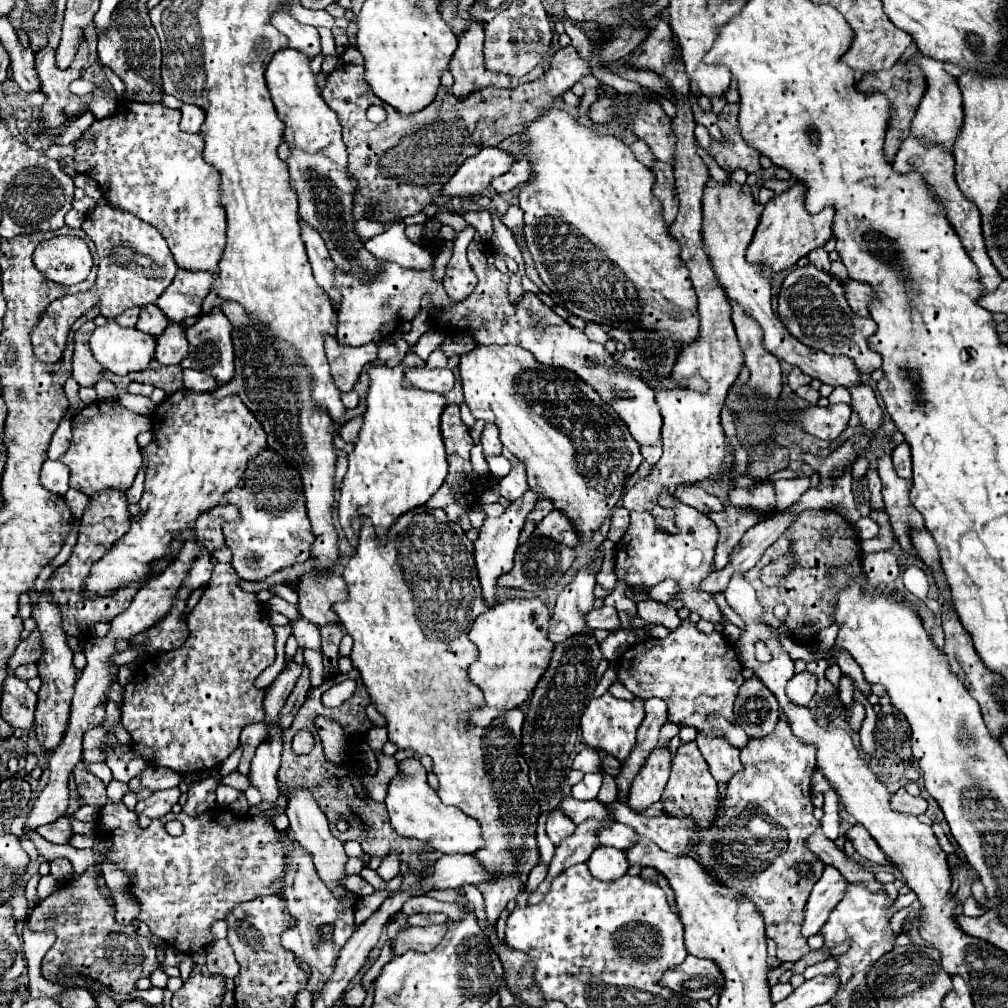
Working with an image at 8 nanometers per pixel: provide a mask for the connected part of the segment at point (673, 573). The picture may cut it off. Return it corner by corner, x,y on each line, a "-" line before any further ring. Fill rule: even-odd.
664,495
660,503
676,511
676,527
680,533
670,535
658,531
650,513
630,513
630,527
626,535
616,543
616,577
626,581
628,587
654,587
654,583
672,577
680,587
678,599
682,599
692,613
698,613
702,619
708,619
712,623
720,623
722,613
714,597
700,593
698,589
700,581
714,571
714,549
718,541
716,523
708,515
696,511
694,507
678,503
668,495

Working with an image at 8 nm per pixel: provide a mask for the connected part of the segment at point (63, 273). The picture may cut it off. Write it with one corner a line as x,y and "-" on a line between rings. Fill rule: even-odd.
70,235
42,241
34,251
38,271
54,283
76,285
82,283
92,269
92,255
88,245

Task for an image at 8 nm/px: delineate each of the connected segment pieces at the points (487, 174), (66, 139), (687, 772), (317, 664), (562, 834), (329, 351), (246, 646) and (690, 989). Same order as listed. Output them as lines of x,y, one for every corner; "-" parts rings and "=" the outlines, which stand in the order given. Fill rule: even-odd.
498,147
484,149
456,171
452,179
448,181
448,187
444,187
444,195
452,197
474,197
482,195
482,191
490,185
494,177
504,175
514,163
514,157
=
82,113
78,119
74,119
72,123
68,123
62,131
58,131
58,133
52,137
52,143
56,143
56,145
70,145
70,143
74,143
94,121
96,121
96,119
94,119
92,113
90,113
90,115
=
696,741
682,743
677,749
668,785
662,793
662,803
664,803
664,811
668,815
692,817
700,825
702,831
706,831
712,825
712,819
716,819
718,785
712,779
712,773
708,771
708,765
704,763
704,757
700,755
700,749
696,747
=
304,649
303,655
304,663
308,663
308,667
312,671
312,689
316,689
324,681
324,677
322,677
322,671
324,671
324,667
322,667
322,653
320,651
=
554,809
548,815
548,823
546,823
546,833
550,837
550,841
554,845
558,845
562,839
566,839
568,835
572,835
572,831
576,829
576,825
572,823
572,819
562,811
562,809
=
326,337
324,341
326,357
332,369
332,379
340,391
352,391
362,367
378,357
378,345
366,343
362,347
340,345
336,337
=
216,563
214,567
214,573
212,573
212,579
200,599
200,603
194,607
194,611
190,613
188,617
188,639
184,641
184,645
180,649
172,649
168,653
162,653
162,655
152,655
148,657
144,663
138,663
136,671
134,671
134,679
132,683
126,685
124,689
124,701
122,701
122,725
128,729
130,737
132,737
132,747
138,755
142,755
146,761
150,763
156,763
158,767
168,767
176,773
182,773
182,775
190,775
190,773
196,773
196,771
206,771
206,769
216,769
220,767
220,763
238,747
238,735
240,731
248,725
248,723
258,723
264,719
264,707
262,707
262,701
264,701
264,691
258,691
254,687
254,679
268,667
274,663
274,631
272,627
268,625
268,621
260,615
260,601
256,599
256,593
244,593
238,585
238,575
236,571
232,571
232,565
230,563
=
688,955
684,963
668,969
658,983
690,999
710,999
714,993
722,991
724,979
716,963

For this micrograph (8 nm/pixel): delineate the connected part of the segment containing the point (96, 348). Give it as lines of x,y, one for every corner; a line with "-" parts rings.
108,321
92,333
90,349
104,369
116,375
128,375
132,371
144,371
150,365
156,337
136,327
120,327
116,321

